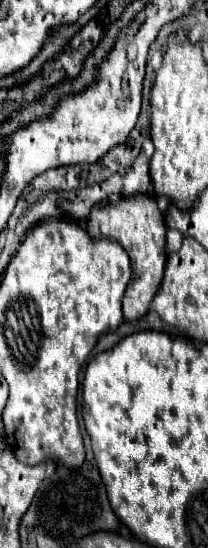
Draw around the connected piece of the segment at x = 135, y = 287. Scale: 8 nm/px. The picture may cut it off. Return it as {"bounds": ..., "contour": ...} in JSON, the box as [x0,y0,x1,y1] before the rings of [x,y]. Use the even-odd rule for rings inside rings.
{"bounds":[86,194,166,320],"contour":[[[138,194],[134,198],[122,198],[116,206],[100,204],[92,210],[86,230],[90,238],[116,240],[128,252],[130,266],[132,266],[132,282],[128,282],[128,288],[122,300],[122,312],[124,312],[124,320],[142,318],[148,312],[150,302],[160,288],[164,264],[166,264],[166,250],[164,250],[166,222],[162,212],[156,206],[156,200],[152,196]]]}

